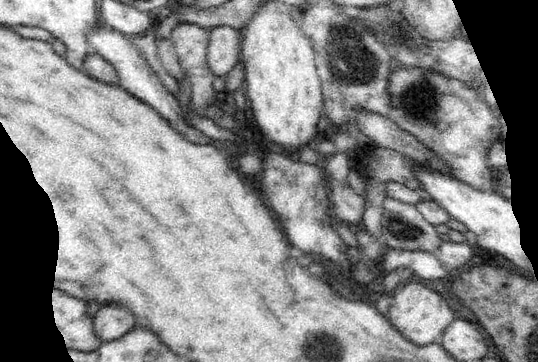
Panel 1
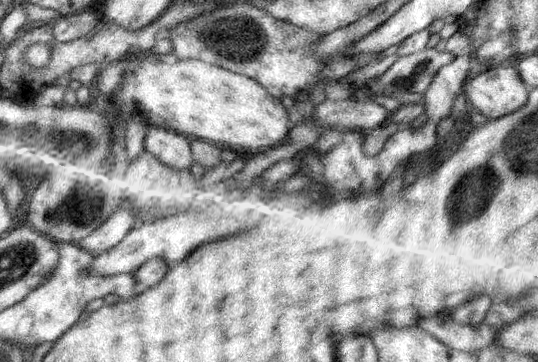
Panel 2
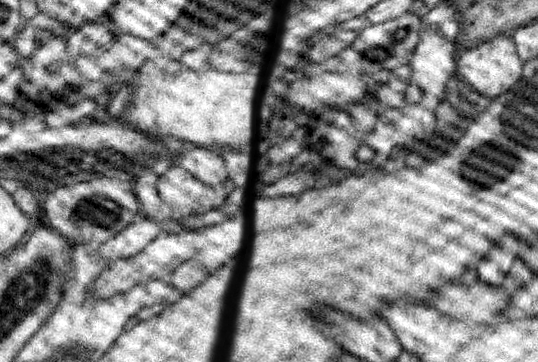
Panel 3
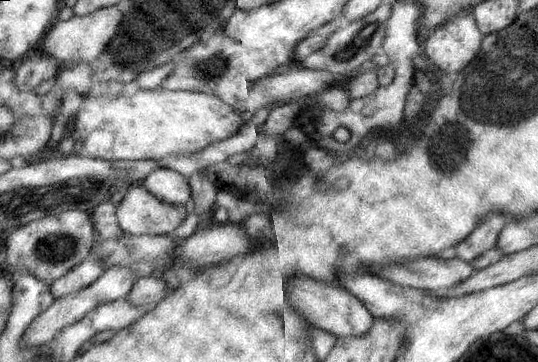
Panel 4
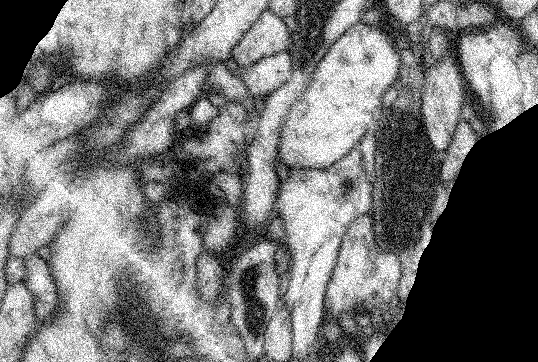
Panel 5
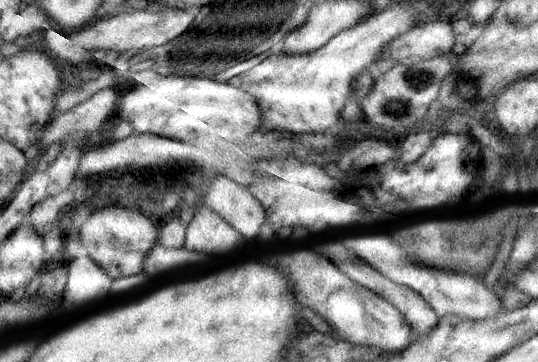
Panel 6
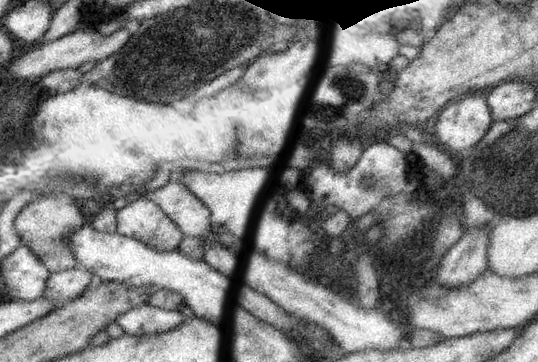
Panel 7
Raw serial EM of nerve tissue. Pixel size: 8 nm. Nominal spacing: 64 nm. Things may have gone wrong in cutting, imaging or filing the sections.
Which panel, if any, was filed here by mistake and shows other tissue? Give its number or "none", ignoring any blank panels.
none

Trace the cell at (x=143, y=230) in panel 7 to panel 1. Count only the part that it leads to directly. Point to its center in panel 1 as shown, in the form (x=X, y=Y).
(x=188, y=39)

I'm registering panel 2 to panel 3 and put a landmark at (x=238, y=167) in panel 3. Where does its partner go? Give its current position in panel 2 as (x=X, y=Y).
(x=207, y=158)

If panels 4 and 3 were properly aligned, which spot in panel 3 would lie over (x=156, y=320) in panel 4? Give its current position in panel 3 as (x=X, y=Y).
(x=209, y=302)

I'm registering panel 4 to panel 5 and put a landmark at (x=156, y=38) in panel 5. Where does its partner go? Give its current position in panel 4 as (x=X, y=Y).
(x=205, y=308)

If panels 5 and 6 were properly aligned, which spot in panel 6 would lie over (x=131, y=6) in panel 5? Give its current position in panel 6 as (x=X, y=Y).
(x=227, y=319)

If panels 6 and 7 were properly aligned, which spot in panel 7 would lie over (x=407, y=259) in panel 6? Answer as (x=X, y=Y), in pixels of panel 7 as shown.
(x=319, y=299)

